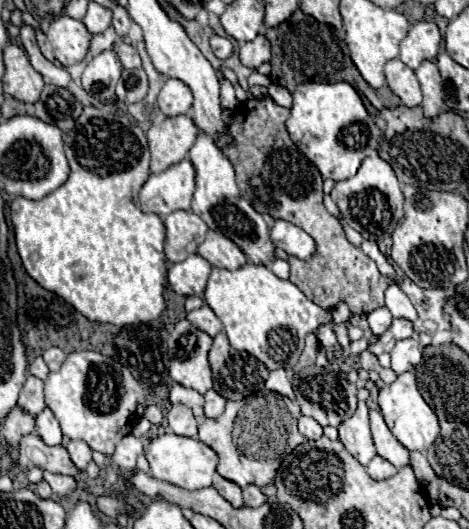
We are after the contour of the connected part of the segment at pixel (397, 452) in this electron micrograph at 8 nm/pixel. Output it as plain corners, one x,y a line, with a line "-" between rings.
370,410
370,428
372,428
372,438
374,438
374,446
376,446
378,456
386,458
396,468
412,464
410,452
394,438
394,434
386,426
380,410

